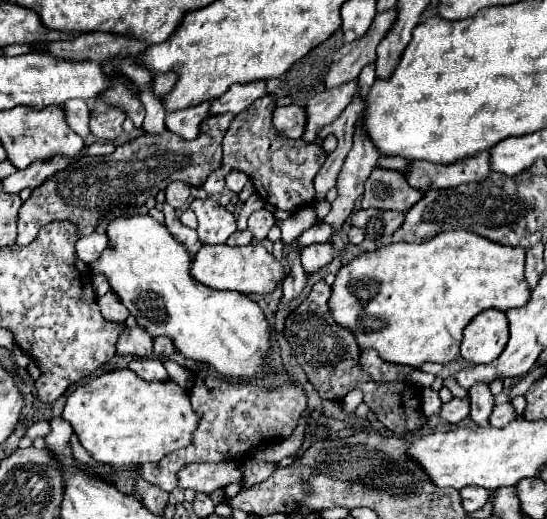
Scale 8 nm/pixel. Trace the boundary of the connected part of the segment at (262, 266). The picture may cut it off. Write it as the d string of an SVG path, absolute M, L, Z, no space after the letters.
M251 243L247 247L229 247L229 245L201 245L191 263L191 275L197 283L211 289L231 289L239 293L269 293L283 277L283 265L261 245Z

